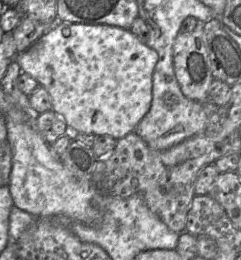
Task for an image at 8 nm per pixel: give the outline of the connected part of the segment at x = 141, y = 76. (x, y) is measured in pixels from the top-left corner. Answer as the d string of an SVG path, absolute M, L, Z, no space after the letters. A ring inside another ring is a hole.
M58 21L50 27L40 39L29 49L16 55L21 71L29 74L39 85L43 86L50 95L52 111L58 114L67 124L72 133L85 133L94 135L109 135L119 140L135 131L135 128L144 116L149 112L152 103L153 72L158 62L158 53L147 44L141 42L129 29L110 25L91 25L82 23L70 23Z

